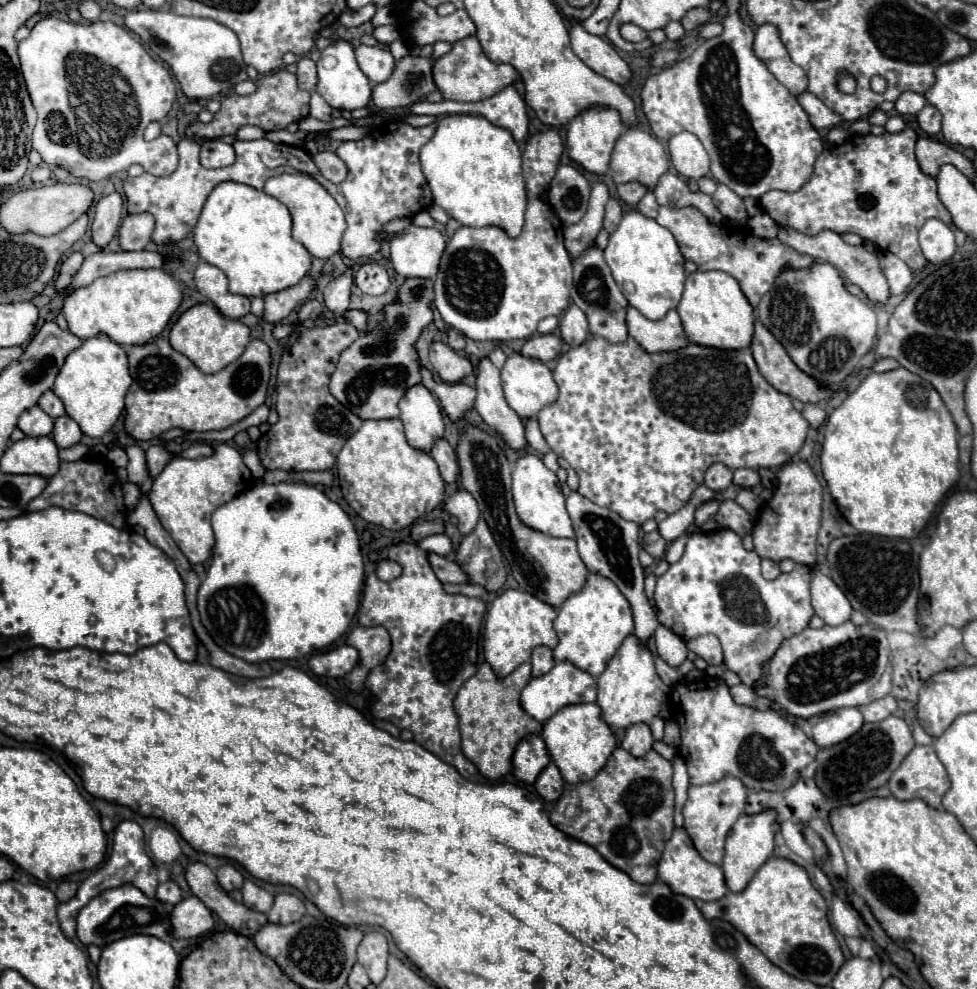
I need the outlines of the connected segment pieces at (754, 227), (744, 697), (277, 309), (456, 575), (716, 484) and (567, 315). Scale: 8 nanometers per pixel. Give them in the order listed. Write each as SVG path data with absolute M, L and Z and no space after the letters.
M764 212L756 214L754 218L750 218L748 228L750 228L750 232L752 232L754 236L768 240L774 240L774 238L776 238L776 224L774 224L772 218L770 218L768 214L764 214Z
M736 684L736 686L732 686L732 688L730 688L730 694L732 694L732 698L734 698L738 704L756 706L756 708L760 708L760 710L768 708L768 700L756 696L746 684Z
M306 276L300 284L296 284L292 288L264 296L264 316L262 316L262 320L268 322L268 324L280 324L284 318L290 316L290 312L298 304L302 304L308 298L312 286L314 286L314 282Z
M428 552L428 562L440 582L450 582L450 584L464 584L466 574L460 570L460 566L452 560L446 560L444 556L436 552Z
M712 464L712 466L706 470L704 484L706 484L710 490L714 490L714 492L726 490L726 488L732 484L732 470L728 470L724 464Z
M570 304L568 310L564 312L560 320L560 336L568 346L580 346L588 338L586 316L576 304Z

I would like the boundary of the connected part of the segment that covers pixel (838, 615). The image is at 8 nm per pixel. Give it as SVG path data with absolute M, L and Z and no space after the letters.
M818 568L812 574L812 608L816 616L828 626L838 626L850 620L852 606L844 592L834 584L830 576L824 576Z

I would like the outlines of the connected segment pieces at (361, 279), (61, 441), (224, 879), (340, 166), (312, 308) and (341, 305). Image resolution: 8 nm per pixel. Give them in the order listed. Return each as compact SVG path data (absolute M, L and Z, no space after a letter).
M376 262L360 266L354 276L354 282L364 294L370 294L370 296L380 296L390 288L390 278L386 270Z
M60 416L60 418L54 420L52 438L54 438L58 448L70 448L70 446L80 442L82 430L80 430L80 426L70 416Z
M226 864L226 866L218 868L218 870L216 870L216 876L218 876L220 886L222 886L226 892L240 890L240 888L242 888L242 884L244 884L242 874L240 874L232 864Z
M318 152L314 162L326 180L340 184L346 178L346 164L334 152Z
M308 300L300 312L298 312L298 318L300 320L316 320L318 316L322 314L322 304L318 300Z
M346 270L344 276L334 278L332 282L328 282L328 286L324 288L322 294L324 294L324 302L326 302L330 312L344 314L348 310L350 286L352 286L352 272L350 270Z

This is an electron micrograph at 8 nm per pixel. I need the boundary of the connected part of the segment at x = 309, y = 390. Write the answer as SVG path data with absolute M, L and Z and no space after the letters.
M348 322L302 328L300 340L284 352L276 378L276 412L280 418L256 442L264 468L304 472L330 470L336 464L336 454L344 442L358 432L362 420L328 392L328 382L330 374L336 370L340 352L348 348L358 336L360 332L356 332L356 328L352 328Z

